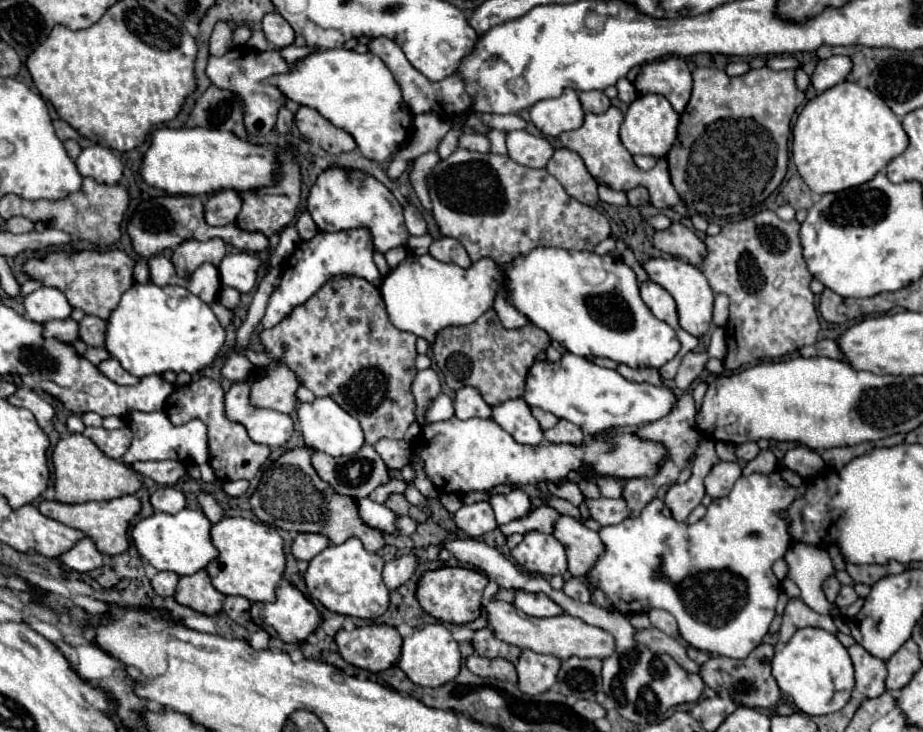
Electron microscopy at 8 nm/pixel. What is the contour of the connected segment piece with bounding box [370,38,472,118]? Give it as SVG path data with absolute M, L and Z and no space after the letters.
M374 38L370 42L370 52L376 54L394 74L400 90L402 90L402 96L404 96L404 102L410 106L410 110L414 114L420 114L420 112L436 112L440 116L446 116L446 118L452 118L454 114L460 114L460 112L468 112L472 110L472 100L470 96L466 94L464 90L464 84L460 80L458 74L452 74L440 82L428 82L428 78L424 78L418 70L414 70L410 66L410 62L406 60L404 52L398 48L398 44L394 44L392 40L388 38Z

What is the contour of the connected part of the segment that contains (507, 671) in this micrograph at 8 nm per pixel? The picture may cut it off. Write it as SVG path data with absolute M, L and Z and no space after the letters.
M470 654L466 658L466 666L472 674L484 676L484 678L496 678L496 680L508 680L516 682L516 670L514 664L504 658L482 658L478 654Z

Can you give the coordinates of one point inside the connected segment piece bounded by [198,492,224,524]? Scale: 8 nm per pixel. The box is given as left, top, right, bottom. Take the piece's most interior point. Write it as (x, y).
(213, 512)

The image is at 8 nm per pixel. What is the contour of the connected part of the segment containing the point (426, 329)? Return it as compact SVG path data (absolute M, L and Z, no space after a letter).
M408 254L394 270L390 270L390 274L384 278L382 286L380 286L380 294L384 298L386 304L386 312L390 322L398 328L398 330L406 330L412 332L416 336L426 338L428 342L434 342L436 334L446 328L446 326L466 326L470 322L474 322L478 316L482 316L486 310L490 310L494 306L494 296L498 294L500 288L506 286L506 274L504 270L490 258L482 258L478 262L474 262L470 268L460 268L456 264L444 264L434 260L432 256L416 256L416 254Z

